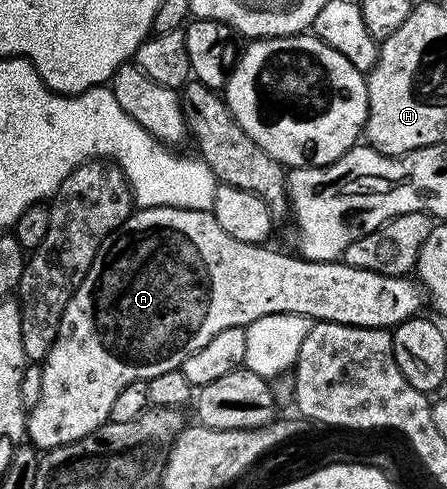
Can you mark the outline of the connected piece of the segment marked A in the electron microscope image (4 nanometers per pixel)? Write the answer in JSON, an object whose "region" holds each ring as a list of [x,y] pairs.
{"region":[[[141,207],[133,210],[128,216],[128,220],[115,231],[111,231],[108,238],[96,253],[96,260],[90,265],[86,277],[76,286],[76,292],[72,294],[71,301],[66,305],[64,316],[60,319],[60,327],[56,331],[56,339],[52,342],[52,347],[42,360],[40,376],[42,377],[42,393],[38,401],[31,407],[26,415],[26,435],[31,446],[37,449],[51,449],[61,447],[67,443],[78,441],[90,433],[94,433],[103,425],[109,422],[108,414],[110,405],[114,405],[114,397],[126,389],[126,385],[139,383],[158,377],[158,373],[170,373],[177,370],[214,333],[222,333],[222,329],[231,327],[245,328],[249,323],[258,321],[258,317],[267,315],[304,315],[309,321],[323,321],[325,323],[341,323],[342,325],[354,325],[355,327],[382,327],[394,329],[402,321],[413,318],[420,306],[425,306],[426,299],[422,294],[422,288],[415,278],[404,275],[383,275],[370,269],[354,269],[349,263],[343,261],[333,261],[323,263],[297,257],[295,254],[283,255],[280,251],[271,251],[271,246],[258,243],[247,243],[238,241],[238,237],[230,237],[222,225],[218,225],[216,216],[211,210],[195,211],[185,207]]]}

